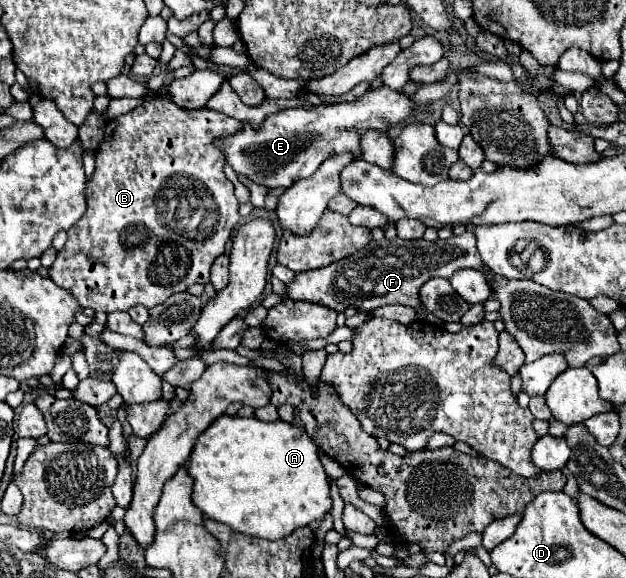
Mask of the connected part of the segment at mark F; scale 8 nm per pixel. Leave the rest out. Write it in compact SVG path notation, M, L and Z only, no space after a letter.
M470 231L462 235L452 235L446 241L438 239L434 243L426 239L412 239L412 241L404 241L400 237L390 241L382 239L382 241L370 241L364 249L328 267L298 273L294 283L288 285L288 295L290 299L322 303L336 311L344 311L346 307L374 311L376 307L396 305L396 303L412 309L422 309L420 287L432 277L450 279L454 271L462 267L478 269L478 271L486 269L476 249L474 233Z

